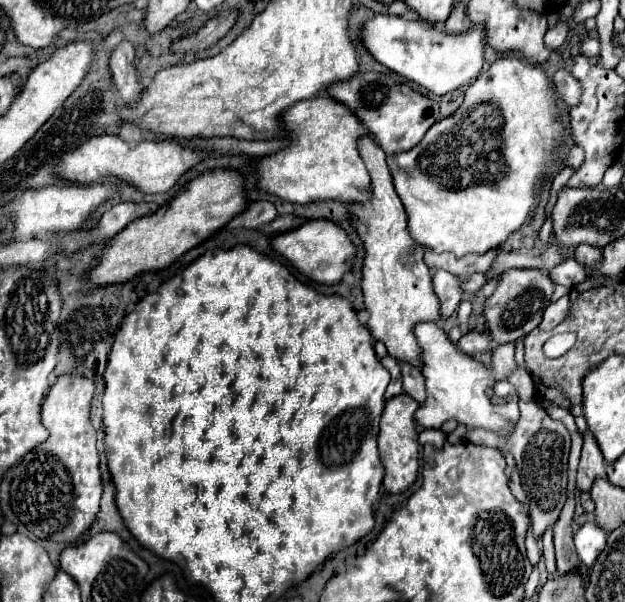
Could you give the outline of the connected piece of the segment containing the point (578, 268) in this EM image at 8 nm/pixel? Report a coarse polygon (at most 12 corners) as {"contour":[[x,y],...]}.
{"contour":[[567,258],[549,272],[555,284],[571,288],[585,280],[585,268]]}

